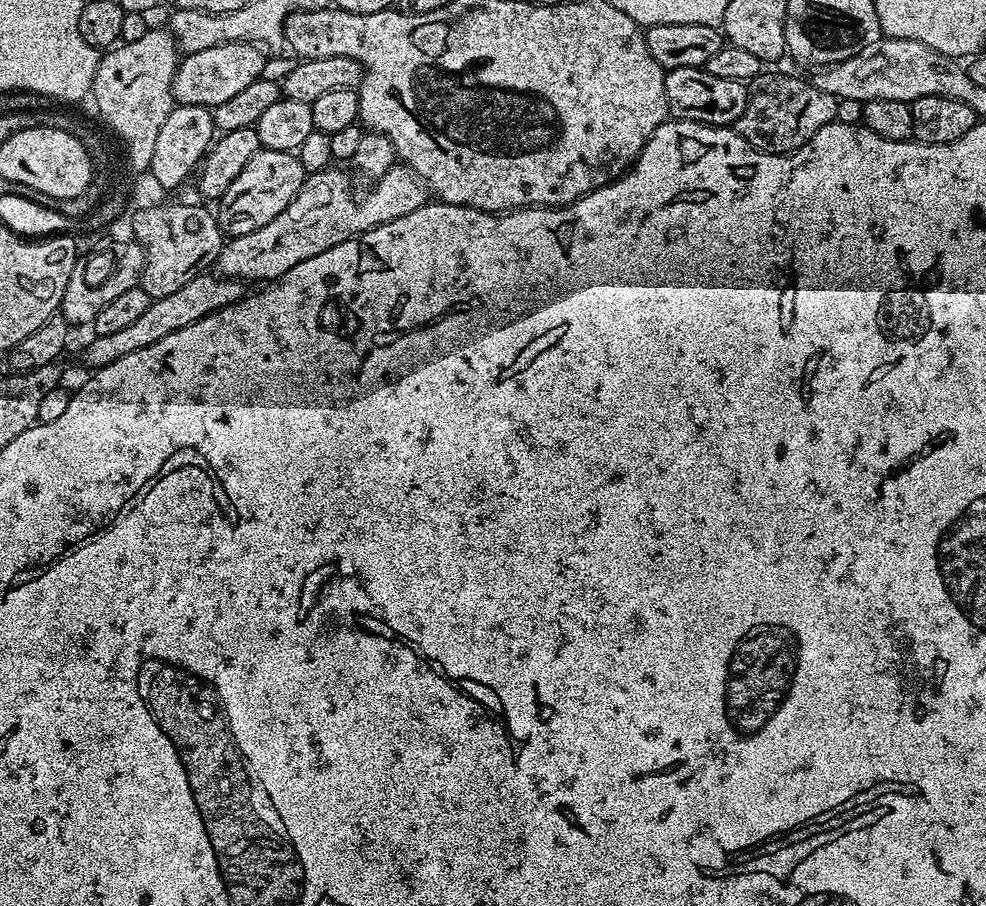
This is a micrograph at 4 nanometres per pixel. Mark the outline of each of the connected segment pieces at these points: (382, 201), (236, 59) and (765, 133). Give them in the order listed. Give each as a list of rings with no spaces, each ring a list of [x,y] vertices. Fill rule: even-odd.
[[[329,166],[322,172],[305,175],[298,194],[278,218],[266,222],[266,226],[258,226],[258,230],[250,230],[250,234],[231,237],[218,254],[215,271],[231,280],[271,282],[298,266],[298,262],[306,262],[306,258],[314,258],[314,254],[322,254],[379,224],[406,218],[406,214],[414,214],[426,203],[425,185],[407,166],[386,170],[373,183],[376,185],[365,192],[355,192],[351,178],[336,168],[339,167]]]
[[[243,40],[210,46],[210,50],[189,52],[176,65],[172,79],[172,99],[177,105],[202,106],[209,110],[217,108],[238,94],[250,82],[261,79],[264,72],[264,56],[259,47]]]
[[[765,70],[758,78],[748,81],[746,110],[742,110],[742,118],[738,118],[734,127],[736,133],[759,152],[783,156],[806,146],[822,126],[835,121],[837,99],[826,94],[826,90],[818,90],[818,86],[807,79],[772,71],[776,70]]]

